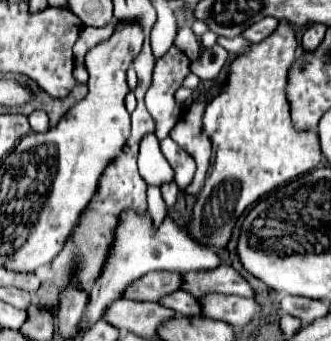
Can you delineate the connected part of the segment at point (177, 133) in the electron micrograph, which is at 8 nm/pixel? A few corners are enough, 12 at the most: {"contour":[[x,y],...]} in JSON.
{"contour":[[203,93],[183,111],[171,139],[197,163],[185,193],[199,193],[211,161],[211,141],[199,121],[207,99]]}

